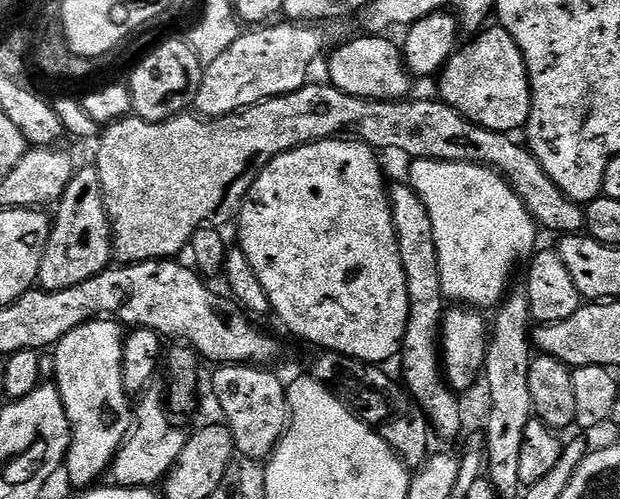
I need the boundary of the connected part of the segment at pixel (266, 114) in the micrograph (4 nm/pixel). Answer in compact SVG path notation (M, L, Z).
M306 84L300 90L267 98L256 106L248 106L225 118L205 118L192 112L174 116L165 122L147 122L135 116L127 116L103 127L99 135L100 147L96 150L94 165L102 180L102 192L108 219L112 225L112 252L120 264L134 262L155 262L172 260L189 249L194 232L205 224L221 224L237 217L248 189L254 180L280 154L290 152L307 142L321 142L323 138L351 135L353 139L365 142L377 152L397 150L409 154L409 159L429 158L439 162L472 162L476 166L491 166L503 174L512 185L512 191L531 212L537 227L553 230L556 236L578 234L586 226L586 210L579 202L572 202L546 176L542 164L533 156L527 145L515 142L515 137L499 134L466 120L446 103L375 102L372 98L359 98L342 92L337 86Z

